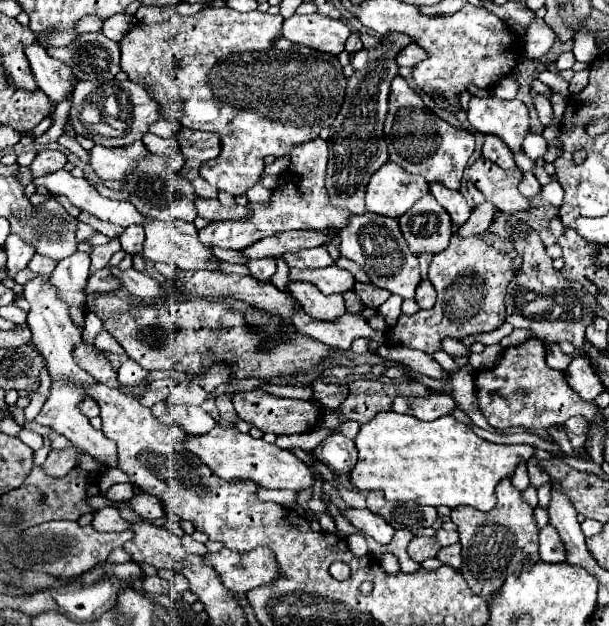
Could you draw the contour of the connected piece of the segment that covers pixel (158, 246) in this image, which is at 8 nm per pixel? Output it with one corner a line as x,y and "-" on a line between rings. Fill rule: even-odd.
144,215
146,223
142,225
144,231
146,231
146,241
144,241
144,251
142,255
150,261
164,261
164,263
170,263
172,267
178,267
178,269
216,269
212,265
208,265
210,261
210,247
204,247
200,245
198,241
198,235
196,235
196,227
194,223
186,223
186,221
160,221
160,219
154,219
150,215

